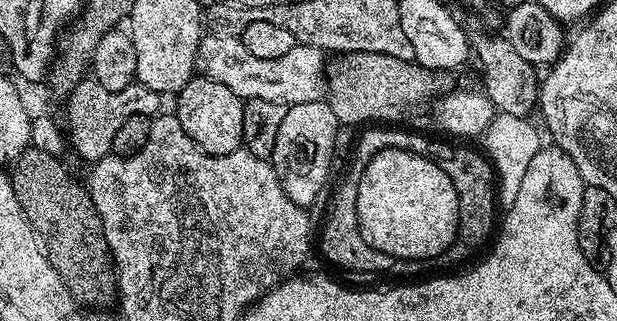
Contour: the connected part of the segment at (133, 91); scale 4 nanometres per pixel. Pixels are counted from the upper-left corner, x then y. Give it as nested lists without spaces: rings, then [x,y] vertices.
[[[85,78],[79,80],[73,86],[71,92],[67,93],[66,100],[68,105],[64,108],[64,116],[68,119],[68,128],[66,124],[66,136],[72,139],[72,148],[87,162],[95,162],[101,160],[102,157],[109,155],[112,152],[112,143],[114,142],[114,134],[120,127],[122,122],[126,122],[126,118],[134,118],[135,116],[155,117],[161,111],[160,100],[161,93],[150,90],[146,86],[142,86],[139,82],[135,82],[126,86],[124,90],[106,90],[100,86],[98,81],[93,78]]]

